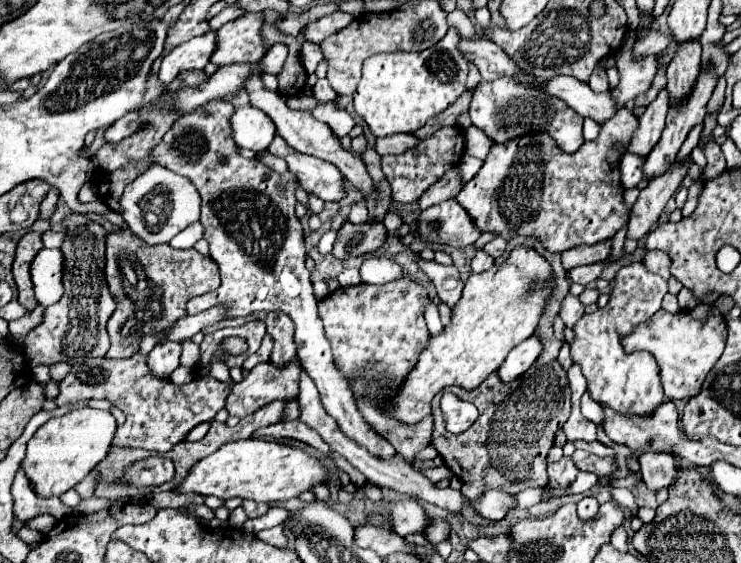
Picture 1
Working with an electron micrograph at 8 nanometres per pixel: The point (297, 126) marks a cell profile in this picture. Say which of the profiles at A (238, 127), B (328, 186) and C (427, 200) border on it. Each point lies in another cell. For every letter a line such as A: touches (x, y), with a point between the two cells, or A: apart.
A: touches (265, 114)
B: touches (312, 155)
C: apart

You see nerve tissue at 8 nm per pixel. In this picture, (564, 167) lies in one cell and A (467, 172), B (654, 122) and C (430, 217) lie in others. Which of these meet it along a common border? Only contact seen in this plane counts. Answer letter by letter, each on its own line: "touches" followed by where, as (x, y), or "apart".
A: touches (475, 174)
B: touches (633, 133)
C: touches (468, 215)

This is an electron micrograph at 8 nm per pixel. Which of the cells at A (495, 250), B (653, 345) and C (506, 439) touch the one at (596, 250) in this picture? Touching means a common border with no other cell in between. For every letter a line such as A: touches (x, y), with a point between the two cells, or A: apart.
A: apart
B: apart
C: touches (561, 264)

